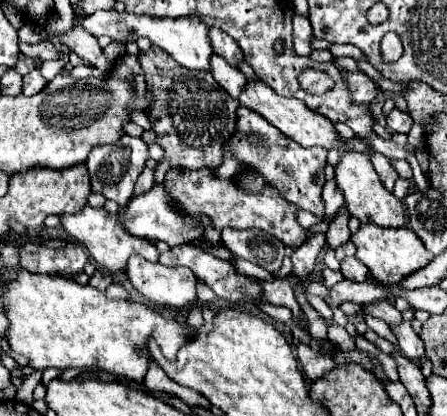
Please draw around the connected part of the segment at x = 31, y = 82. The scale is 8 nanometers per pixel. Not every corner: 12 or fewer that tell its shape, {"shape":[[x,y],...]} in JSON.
{"shape":[[38,69],[24,75],[24,95],[36,95],[46,87]]}

